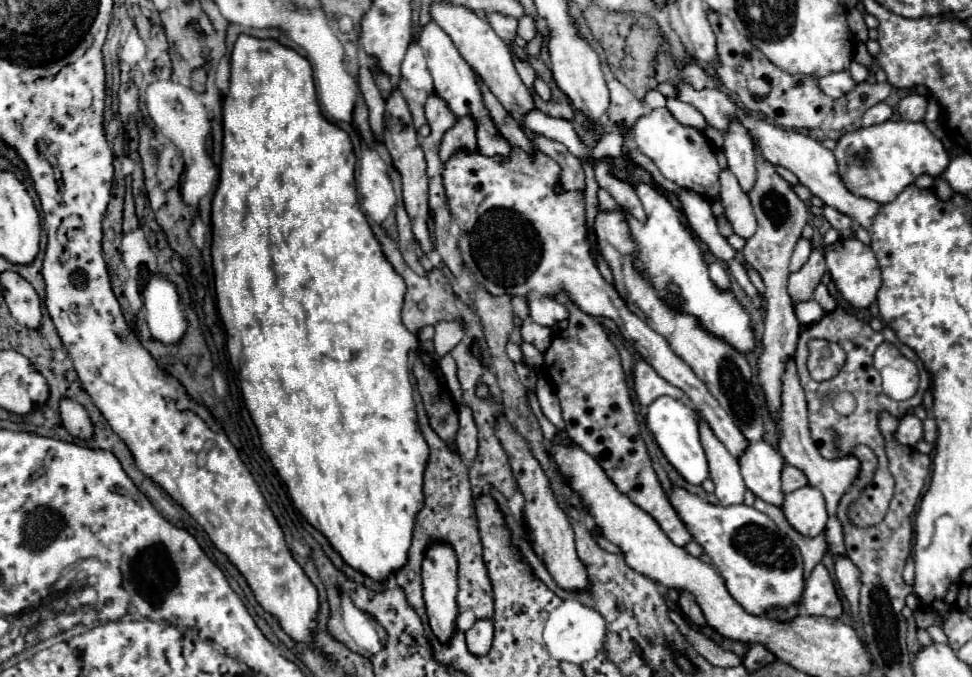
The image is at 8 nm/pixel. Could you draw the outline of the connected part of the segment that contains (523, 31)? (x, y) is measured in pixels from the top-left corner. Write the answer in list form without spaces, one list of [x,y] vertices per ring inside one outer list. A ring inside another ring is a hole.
[[[524,16],[524,18],[520,18],[518,34],[520,34],[524,40],[528,40],[528,42],[536,36],[536,24],[534,24],[534,18],[532,18],[532,16]]]

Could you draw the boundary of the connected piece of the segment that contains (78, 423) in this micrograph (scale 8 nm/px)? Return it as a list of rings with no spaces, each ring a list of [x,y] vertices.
[[[62,400],[60,414],[66,430],[80,440],[92,440],[94,426],[90,424],[90,418],[86,416],[86,410],[82,404],[74,404],[74,400]]]

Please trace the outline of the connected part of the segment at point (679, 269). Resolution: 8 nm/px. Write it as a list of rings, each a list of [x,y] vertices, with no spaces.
[[[638,184],[638,196],[644,204],[644,210],[648,214],[648,220],[642,224],[634,220],[628,214],[628,224],[632,230],[632,236],[638,244],[638,268],[644,272],[648,280],[656,286],[656,290],[662,296],[668,296],[666,286],[670,282],[680,286],[680,294],[674,296],[674,304],[692,316],[698,316],[702,326],[712,332],[714,336],[724,338],[726,342],[734,344],[736,350],[742,354],[750,352],[754,348],[754,330],[750,316],[744,312],[740,302],[734,298],[732,292],[718,292],[716,286],[712,284],[708,276],[708,268],[704,264],[702,252],[690,234],[690,230],[682,222],[682,214],[668,202],[666,196],[660,194],[660,190],[648,186],[648,184]]]

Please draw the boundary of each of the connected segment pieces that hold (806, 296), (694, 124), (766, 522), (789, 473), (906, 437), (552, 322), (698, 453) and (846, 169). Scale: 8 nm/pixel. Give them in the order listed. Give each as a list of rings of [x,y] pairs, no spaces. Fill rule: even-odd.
[[[812,246],[812,254],[810,254],[808,262],[798,272],[790,274],[788,292],[792,296],[792,302],[810,300],[814,296],[814,288],[820,284],[820,278],[824,272],[826,272],[824,252],[818,246]]]
[[[668,98],[668,104],[666,108],[670,110],[670,114],[682,124],[682,126],[690,126],[690,128],[696,128],[696,130],[704,130],[708,124],[704,120],[704,116],[690,104],[684,104],[680,102],[678,98]]]
[[[676,486],[668,498],[692,538],[704,548],[712,566],[724,578],[732,598],[748,614],[764,616],[768,610],[800,604],[804,592],[802,554],[798,546],[784,536],[766,514],[746,504],[726,508],[714,506]]]
[[[786,466],[784,468],[784,472],[782,472],[782,490],[786,494],[794,492],[794,490],[806,486],[806,484],[808,484],[808,478],[800,468],[796,468],[796,466]]]
[[[906,414],[902,416],[900,420],[900,426],[896,430],[896,438],[900,444],[906,444],[906,446],[916,446],[916,442],[922,440],[922,420],[918,420],[914,414]]]
[[[548,296],[532,300],[528,302],[528,306],[530,306],[530,320],[534,320],[540,326],[556,326],[558,322],[568,318],[568,308]]]
[[[662,396],[650,404],[646,424],[648,424],[650,432],[654,434],[666,460],[678,470],[678,474],[688,484],[702,484],[708,478],[708,462],[706,462],[704,450],[700,444],[700,436],[698,436],[698,416],[692,408],[684,406],[682,402],[670,398],[670,396]]]
[[[888,120],[880,126],[846,132],[838,142],[834,154],[838,160],[838,172],[848,190],[878,204],[894,200],[906,186],[914,184],[916,178],[922,174],[930,174],[934,178],[940,176],[950,162],[950,154],[944,150],[942,142],[924,122],[904,120]],[[854,166],[862,168],[862,172],[856,174]]]

